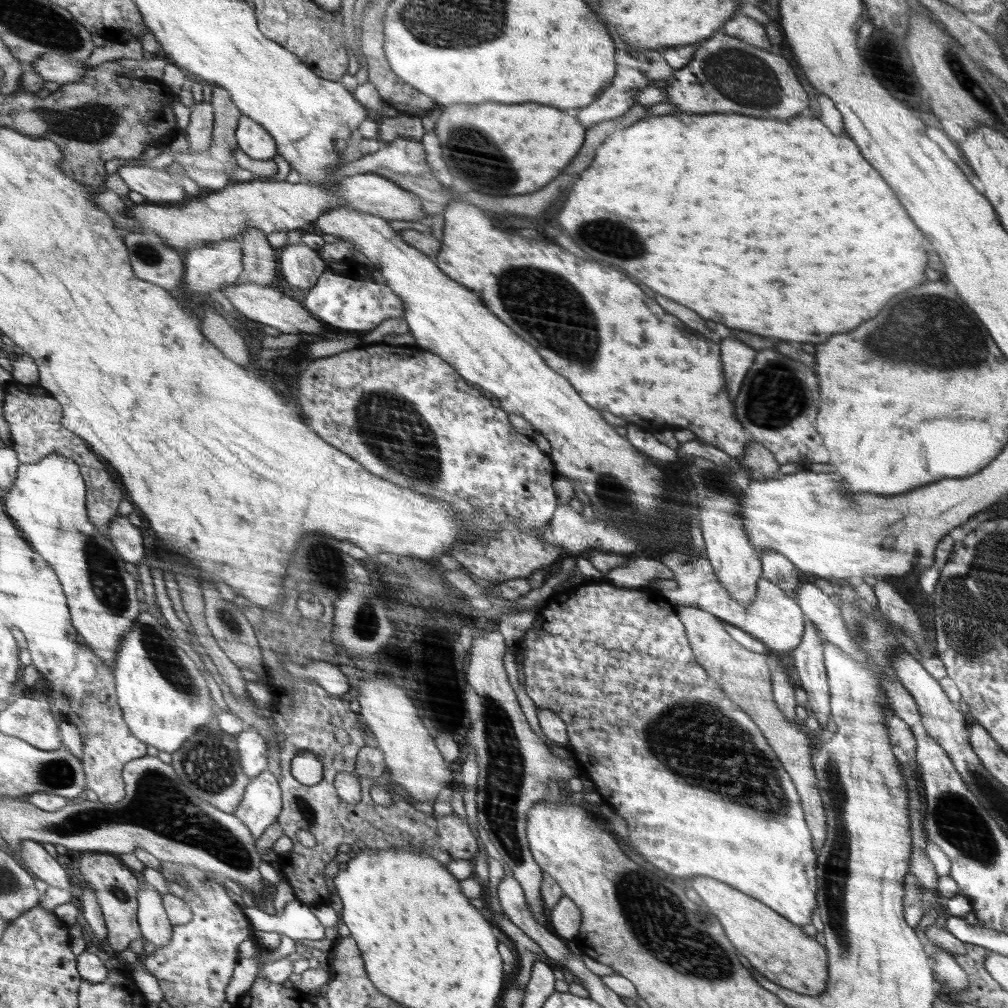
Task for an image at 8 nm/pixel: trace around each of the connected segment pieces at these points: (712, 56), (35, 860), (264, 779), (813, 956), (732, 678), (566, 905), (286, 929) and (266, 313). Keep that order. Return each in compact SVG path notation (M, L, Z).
M719 31L710 38L696 44L695 56L682 69L675 70L666 82L665 89L668 92L668 102L677 106L677 110L682 113L712 114L714 112L734 112L734 114L744 114L756 116L756 118L794 118L799 116L804 108L808 108L808 96L802 84L796 80L796 74L792 66L782 58L774 56L774 52L752 46L751 43L744 42L743 39L728 36Z
M34 840L22 842L22 850L18 857L27 864L27 869L34 876L48 885L70 890L72 882L66 868L44 848L43 843Z
M266 769L259 776L251 778L247 796L235 815L244 820L244 824L248 825L252 837L256 840L268 827L277 823L281 809L279 780Z
M692 878L692 888L727 930L727 937L748 964L772 982L806 996L827 990L829 956L824 946L804 933L800 925L784 918L772 907L714 878Z
M680 605L679 618L686 627L687 638L697 661L708 666L708 674L720 683L722 689L735 704L746 711L759 726L762 734L767 736L771 747L783 762L784 770L790 774L791 781L796 787L802 800L805 822L812 836L814 836L815 850L818 852L827 842L827 810L824 808L822 794L820 794L815 779L814 766L810 764L810 738L808 734L800 732L798 724L789 722L775 700L772 700L772 678L766 658L762 654L747 650L744 646L734 642L724 626L722 620L707 611L694 606Z
M564 895L549 912L550 929L560 938L577 939L581 923L580 909Z
M298 899L287 902L284 910L274 915L266 913L261 906L247 907L245 912L250 926L256 931L279 932L300 944L305 940L320 940L331 935L310 911L309 905Z
M239 282L223 288L222 292L226 294L226 297L234 304L235 308L250 320L261 322L262 325L270 326L282 333L324 336L324 326L320 322L316 322L314 318L308 318L310 312L306 312L300 302L280 294L280 286L275 289L270 286L258 286L251 282Z

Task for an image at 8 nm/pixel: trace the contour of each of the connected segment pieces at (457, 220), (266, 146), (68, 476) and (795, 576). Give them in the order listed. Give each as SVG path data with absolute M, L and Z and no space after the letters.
M450 199L441 222L438 235L443 245L436 255L439 269L476 294L484 294L487 309L504 318L516 334L524 334L540 350L539 354L548 358L548 367L552 366L552 370L571 381L575 390L580 390L584 402L598 410L626 416L628 422L642 424L640 427L650 433L689 428L698 441L723 450L732 459L739 461L745 456L745 446L753 438L735 414L728 398L728 382L724 382L722 392L722 362L716 344L712 352L702 336L692 336L692 330L678 330L684 324L676 316L666 314L654 300L646 298L638 284L618 270L584 262L557 242L536 242L496 228L482 210L468 201Z
M244 115L241 118L237 138L239 148L256 160L272 159L278 152L278 144L272 135L256 119Z
M54 453L38 464L20 466L18 477L16 484L6 492L7 511L15 518L19 528L35 549L55 567L61 581L66 584L65 590L70 598L73 622L79 634L102 660L114 667L125 636L135 628L142 614L143 598L138 586L139 581L128 572L126 561L116 548L115 542L91 521L89 488L80 464L74 458Z
M765 550L761 553L763 577L786 592L794 592L800 584L800 569L797 569L781 552Z

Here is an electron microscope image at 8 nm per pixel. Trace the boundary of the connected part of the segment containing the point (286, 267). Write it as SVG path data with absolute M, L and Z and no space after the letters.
M302 241L295 245L285 245L278 256L279 283L287 283L292 288L312 289L324 272L324 262L318 252Z

